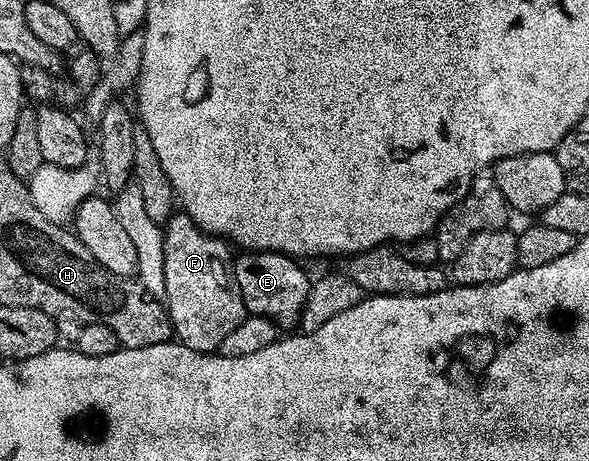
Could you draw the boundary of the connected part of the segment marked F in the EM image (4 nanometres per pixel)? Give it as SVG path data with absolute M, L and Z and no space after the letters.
M179 211L167 220L163 234L165 243L165 308L174 336L179 344L198 353L215 353L219 344L242 323L245 310L241 291L235 282L233 253L226 240L204 233L195 220Z

